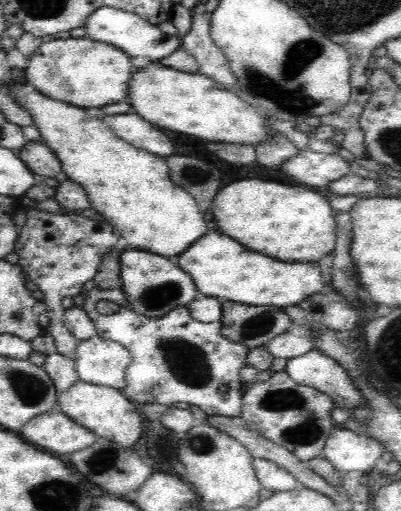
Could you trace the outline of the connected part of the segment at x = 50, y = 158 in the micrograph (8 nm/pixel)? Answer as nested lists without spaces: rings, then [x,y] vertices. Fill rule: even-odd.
[[[28,142],[17,154],[40,180],[54,178],[61,171],[60,159],[44,143]]]

